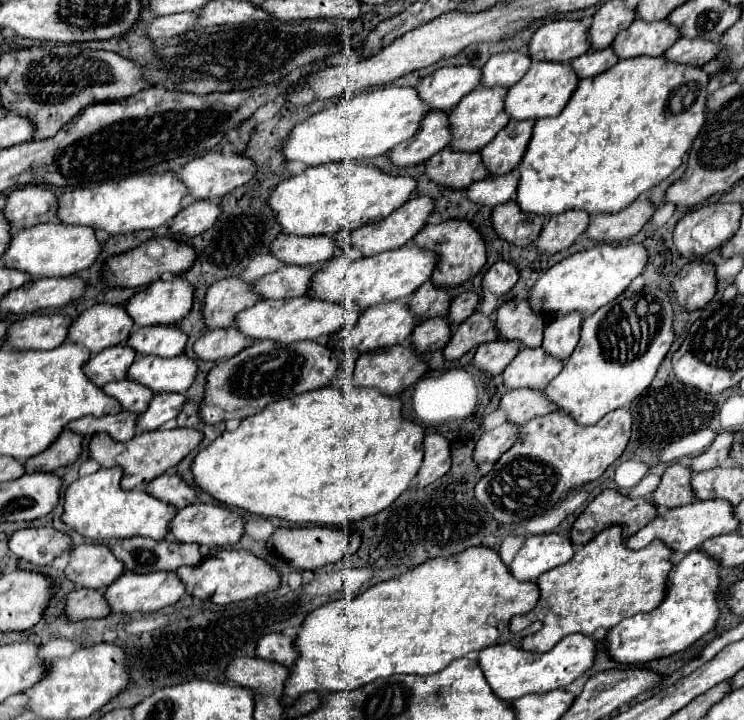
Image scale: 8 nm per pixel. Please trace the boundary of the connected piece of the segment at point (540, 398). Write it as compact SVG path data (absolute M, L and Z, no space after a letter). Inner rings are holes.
M512 389L502 397L500 409L508 413L510 423L524 425L534 417L556 411L558 405L546 399L544 389Z

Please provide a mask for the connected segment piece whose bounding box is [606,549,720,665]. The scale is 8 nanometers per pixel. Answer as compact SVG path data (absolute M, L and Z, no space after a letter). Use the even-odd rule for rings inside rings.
M698 549L690 551L678 565L672 567L668 575L668 591L654 611L624 619L606 633L608 657L622 665L648 663L652 659L684 651L710 629L714 629L718 619L718 573L720 567L710 555L704 555Z

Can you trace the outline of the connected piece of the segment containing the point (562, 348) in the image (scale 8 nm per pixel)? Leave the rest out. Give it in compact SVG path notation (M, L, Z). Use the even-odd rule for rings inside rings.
M572 311L568 315L558 317L552 325L546 327L544 331L544 343L542 347L552 355L562 361L566 361L574 347L578 345L580 339L580 325L582 325L582 315L580 311Z

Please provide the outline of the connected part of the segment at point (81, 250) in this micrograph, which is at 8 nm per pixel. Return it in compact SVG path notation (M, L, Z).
M54 221L54 223L32 225L28 229L18 231L12 237L10 249L4 253L2 261L6 267L30 273L34 279L68 277L78 273L70 269L80 269L80 271L88 269L96 261L96 257L102 253L102 249L104 249L104 241L98 239L98 233L94 227L78 227L78 225L66 225L62 221Z

